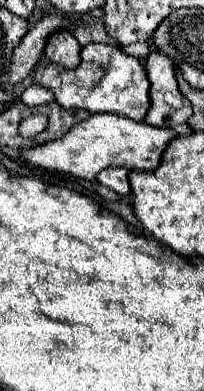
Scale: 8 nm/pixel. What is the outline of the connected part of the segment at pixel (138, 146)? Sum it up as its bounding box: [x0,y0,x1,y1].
[23,113,177,181]

